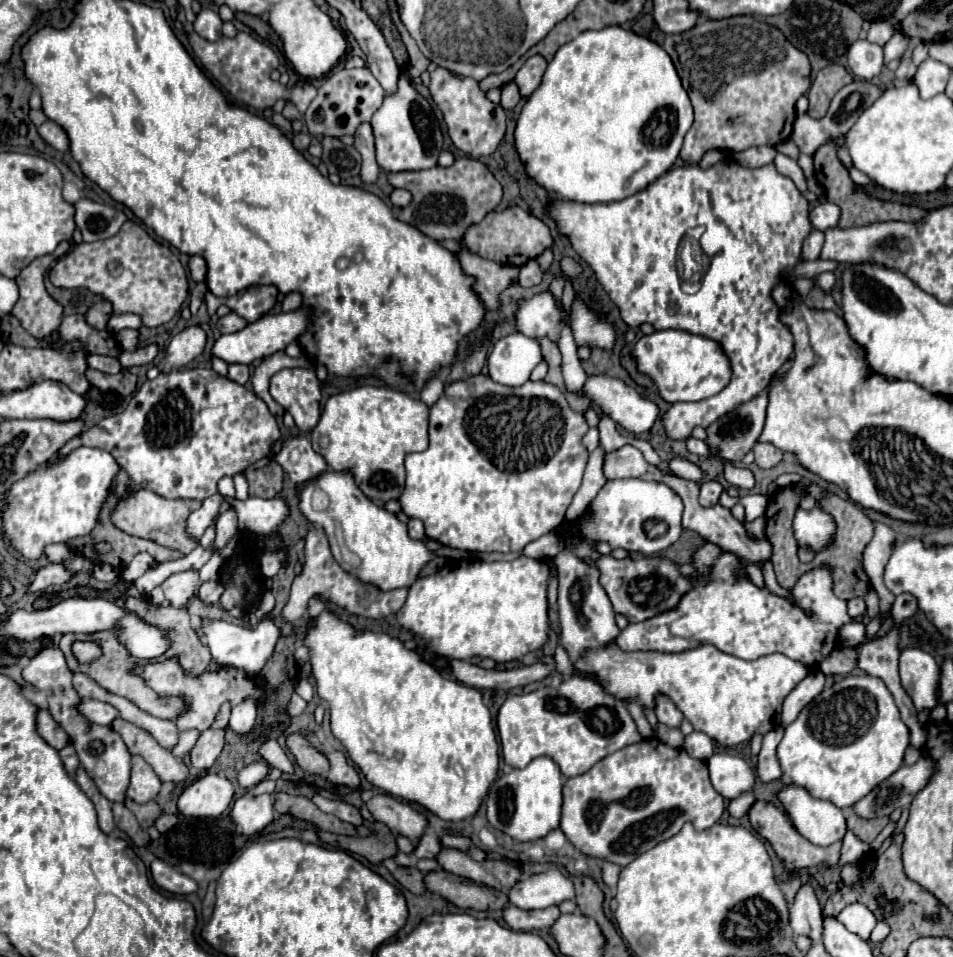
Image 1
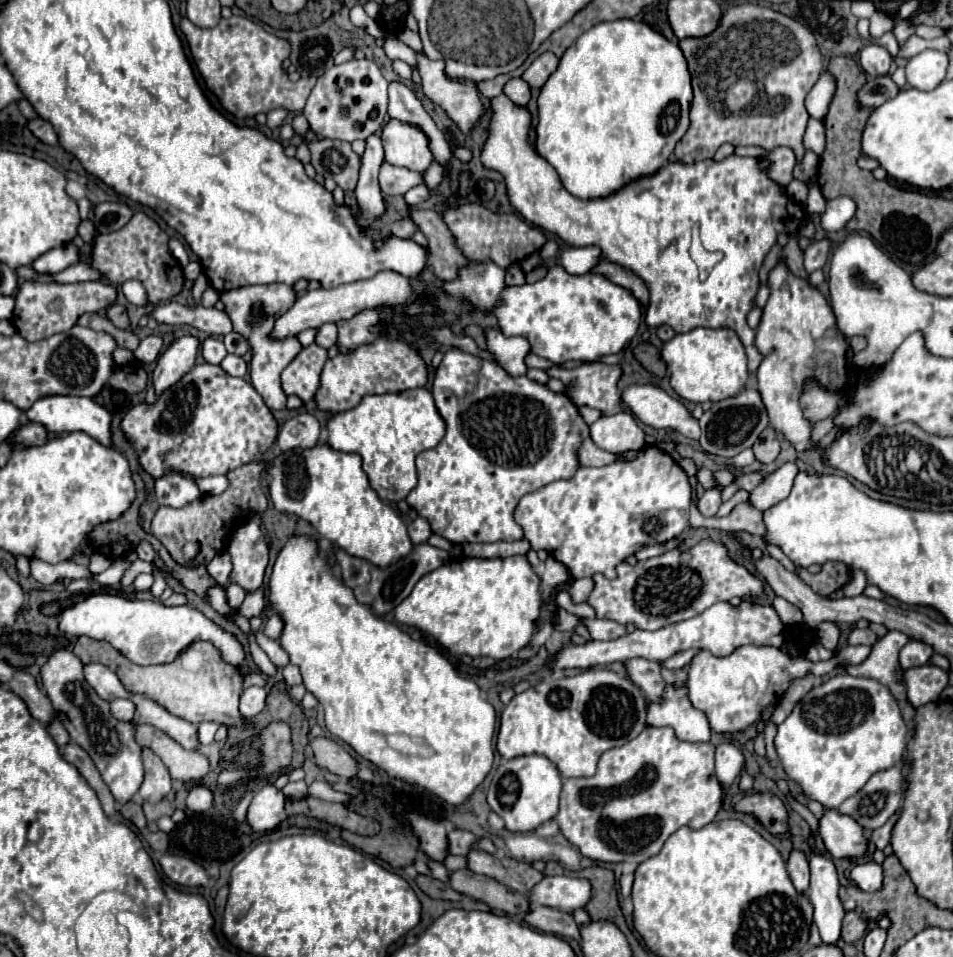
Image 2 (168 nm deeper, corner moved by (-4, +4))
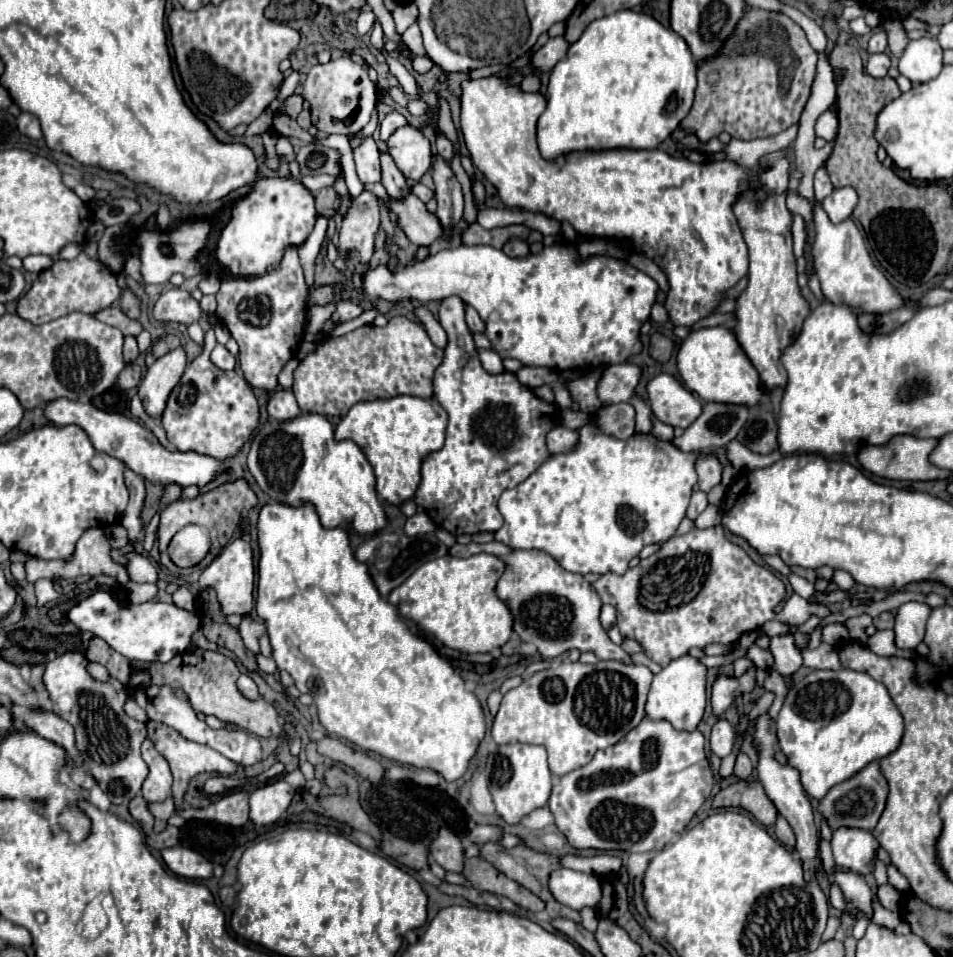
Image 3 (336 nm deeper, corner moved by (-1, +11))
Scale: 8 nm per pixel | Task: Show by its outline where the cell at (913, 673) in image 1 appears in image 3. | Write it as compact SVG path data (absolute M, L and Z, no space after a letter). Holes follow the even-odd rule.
M905 603L895 615L895 645L899 649L915 649L925 637L925 623L931 607L925 603Z

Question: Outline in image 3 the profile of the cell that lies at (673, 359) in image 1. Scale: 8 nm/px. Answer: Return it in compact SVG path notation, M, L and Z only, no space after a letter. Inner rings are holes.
M715 325L691 331L677 353L677 371L685 383L685 387L697 393L703 401L717 403L737 403L737 405L757 405L763 397L763 387L759 383L759 375L753 369L749 357L735 341L735 333L731 327Z

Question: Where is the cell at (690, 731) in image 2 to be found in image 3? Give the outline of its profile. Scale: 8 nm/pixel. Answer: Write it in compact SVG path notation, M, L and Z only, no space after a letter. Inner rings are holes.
M683 655L675 661L671 661L667 667L663 667L655 675L655 679L651 683L649 697L645 703L645 715L651 721L665 719L679 731L695 731L703 719L703 711L707 705L707 693L705 693L707 679L705 677L707 677L707 667L701 665L695 657Z

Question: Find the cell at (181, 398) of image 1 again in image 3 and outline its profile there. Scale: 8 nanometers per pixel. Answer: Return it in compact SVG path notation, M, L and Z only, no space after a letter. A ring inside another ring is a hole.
M211 327L211 331L207 331L203 353L185 369L181 381L173 387L167 407L161 415L161 423L167 431L169 443L177 451L195 451L225 461L235 457L251 439L259 425L261 413L257 397L253 395L253 389L247 385L247 381L235 371L221 371L211 363L209 355L215 345L215 333Z

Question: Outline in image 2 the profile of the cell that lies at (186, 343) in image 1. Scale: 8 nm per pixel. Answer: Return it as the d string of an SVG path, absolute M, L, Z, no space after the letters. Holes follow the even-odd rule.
M182 336L164 350L152 374L156 396L160 396L160 392L168 390L172 384L176 384L184 374L192 370L198 354L198 346L200 342L194 336Z

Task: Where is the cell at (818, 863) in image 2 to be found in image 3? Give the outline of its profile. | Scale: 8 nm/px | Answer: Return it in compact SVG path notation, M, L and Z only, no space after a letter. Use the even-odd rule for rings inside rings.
M761 715L757 719L757 727L755 727L755 733L753 733L753 741L759 743L761 747L761 753L759 753L759 779L765 787L765 793L767 797L773 801L773 805L777 807L779 815L783 815L791 829L795 831L795 837L797 837L797 853L799 853L799 859L805 867L805 877L807 881L811 879L811 875L817 875L819 869L821 869L821 859L819 859L819 845L817 845L817 827L815 827L815 819L813 819L813 807L809 803L809 797L805 795L803 791L803 785L799 781L799 773L789 767L789 765L779 765L775 759L773 759L773 751L775 751L775 733L771 729L773 721L767 717L767 715Z

